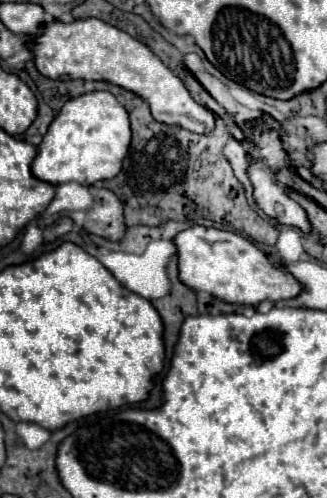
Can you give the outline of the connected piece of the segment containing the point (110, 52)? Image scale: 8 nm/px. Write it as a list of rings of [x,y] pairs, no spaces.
[[[101,19],[43,23],[41,33],[31,41],[31,51],[37,71],[49,79],[109,81],[141,95],[149,103],[151,115],[161,123],[181,125],[195,133],[207,133],[215,125],[213,115],[193,101],[181,79],[147,45]]]

